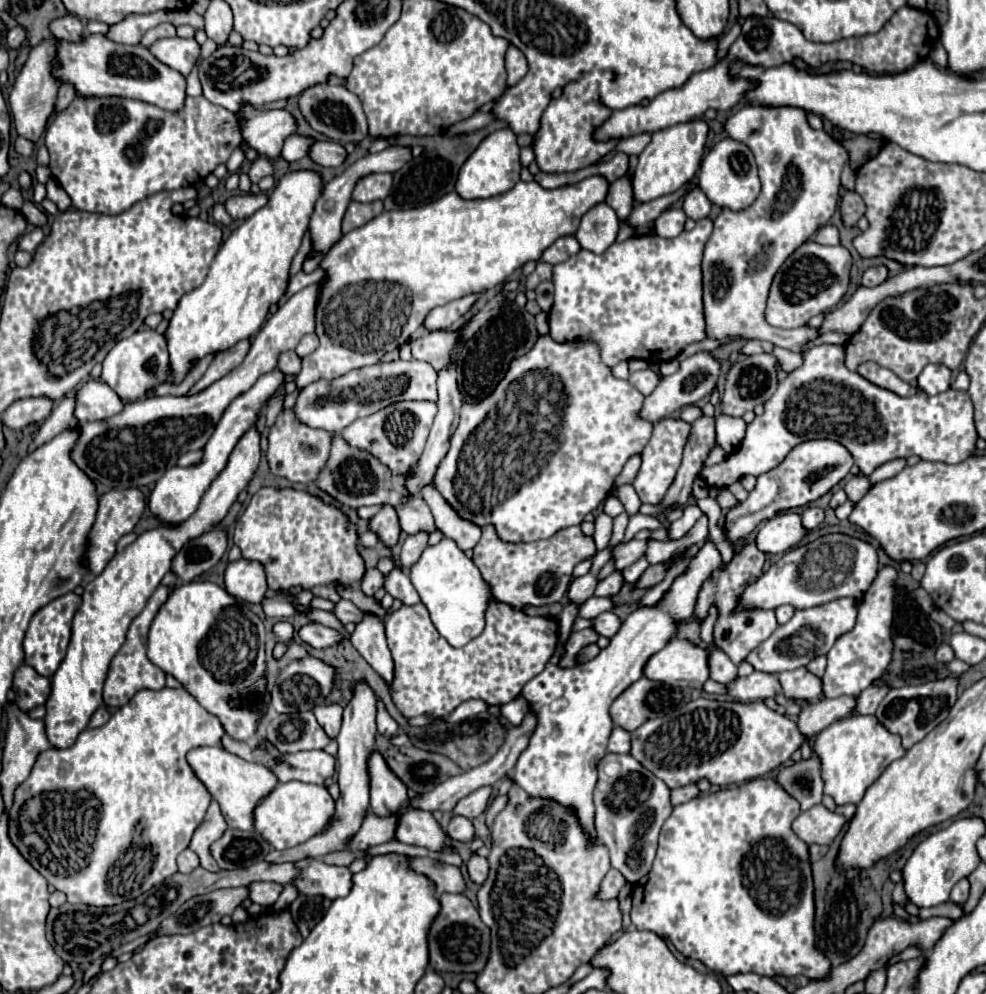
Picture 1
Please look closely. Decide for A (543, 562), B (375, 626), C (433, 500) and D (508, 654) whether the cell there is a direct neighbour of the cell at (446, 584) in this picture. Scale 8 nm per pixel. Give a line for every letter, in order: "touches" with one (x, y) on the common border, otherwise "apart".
A: touches (482, 578)
B: apart
C: touches (455, 542)
D: touches (444, 637)

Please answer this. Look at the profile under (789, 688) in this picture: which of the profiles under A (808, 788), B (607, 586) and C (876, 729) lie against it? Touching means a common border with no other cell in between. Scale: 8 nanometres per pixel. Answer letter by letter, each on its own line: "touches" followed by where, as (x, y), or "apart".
A: apart
B: apart
C: apart

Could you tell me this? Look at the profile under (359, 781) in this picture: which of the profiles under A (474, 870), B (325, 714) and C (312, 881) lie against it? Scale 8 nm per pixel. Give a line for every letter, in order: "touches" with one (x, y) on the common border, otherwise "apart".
A: apart
B: touches (341, 722)
C: touches (307, 857)

